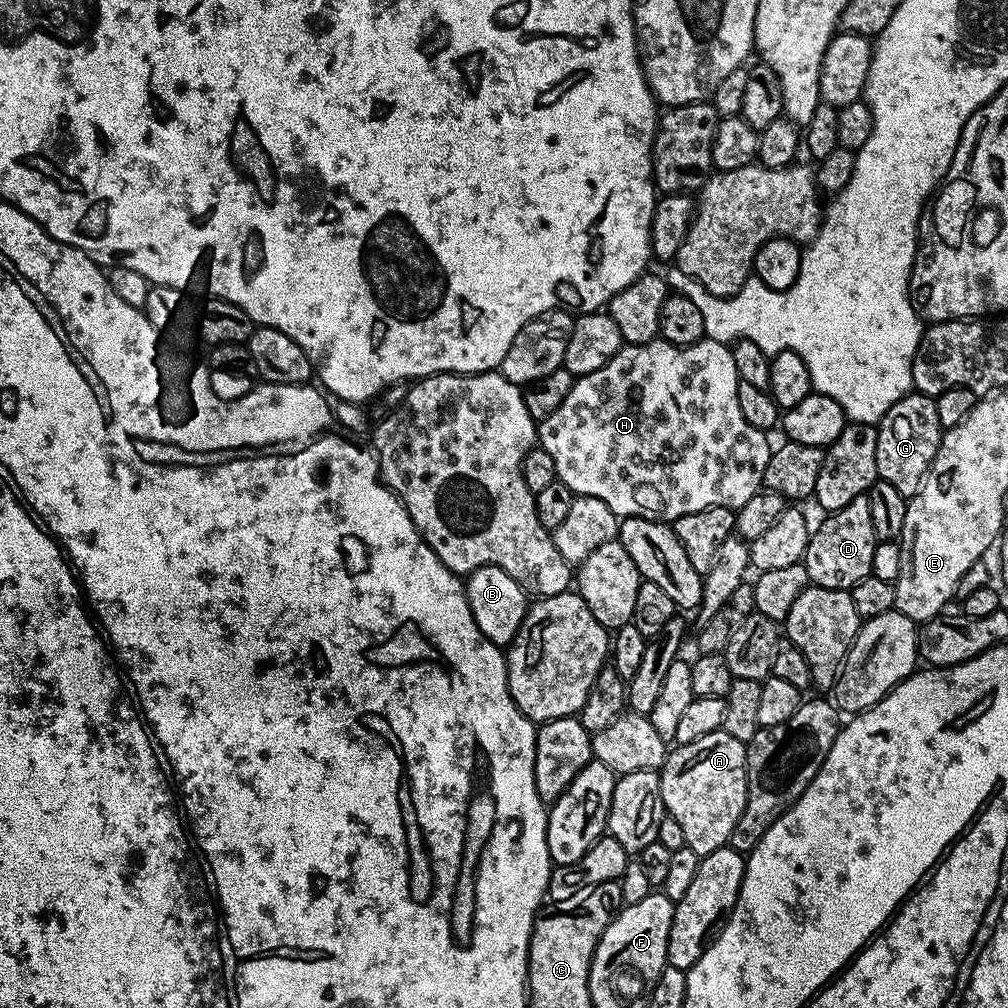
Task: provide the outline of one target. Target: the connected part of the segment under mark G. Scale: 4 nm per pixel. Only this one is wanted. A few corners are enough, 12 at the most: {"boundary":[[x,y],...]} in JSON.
{"boundary":[[909,392],[876,429],[877,477],[916,496],[938,454],[935,399]]}

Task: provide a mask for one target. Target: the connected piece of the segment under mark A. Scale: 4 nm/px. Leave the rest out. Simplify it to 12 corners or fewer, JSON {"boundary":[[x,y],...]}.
{"boundary":[[745,741],[676,744],[664,811],[699,856],[725,847],[748,801]]}

